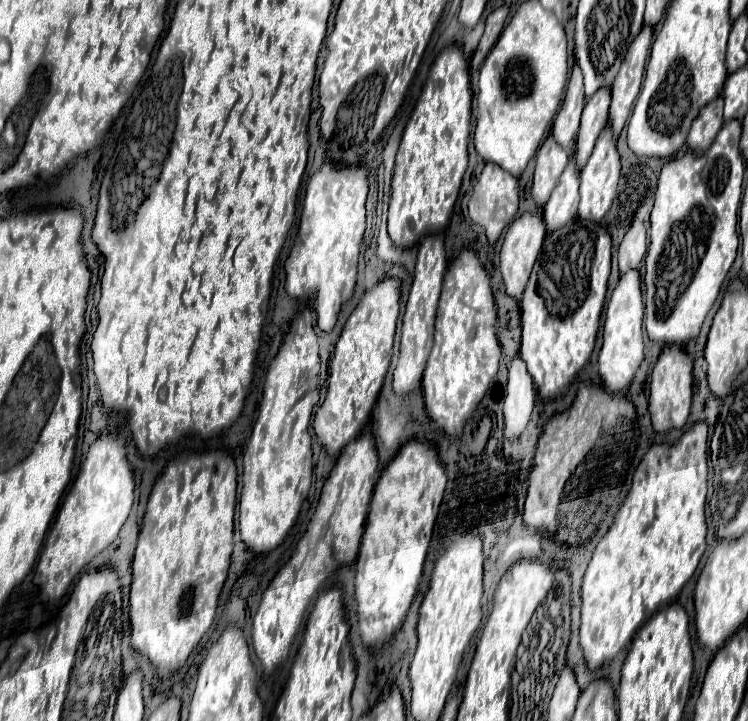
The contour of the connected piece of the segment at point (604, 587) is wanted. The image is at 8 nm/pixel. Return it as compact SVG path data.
M698 422L677 443L655 444L649 448L648 454L642 458L634 472L632 488L620 506L614 524L598 542L582 582L580 646L590 670L598 670L606 662L612 662L618 652L632 642L640 626L650 616L654 616L656 610L670 604L668 600L676 598L684 584L692 578L707 546L708 528L704 516L708 492L707 442L708 425L706 422Z

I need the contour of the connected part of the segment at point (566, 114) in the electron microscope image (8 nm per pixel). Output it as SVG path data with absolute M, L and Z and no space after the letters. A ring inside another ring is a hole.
M574 66L568 88L566 88L566 98L564 98L562 108L552 126L552 136L558 144L562 144L562 148L574 146L582 108L584 108L584 82L582 82L580 68Z

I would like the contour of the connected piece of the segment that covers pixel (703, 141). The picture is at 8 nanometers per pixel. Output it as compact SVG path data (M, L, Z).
M718 96L710 104L706 104L700 110L698 118L692 122L692 128L690 128L690 134L688 134L690 150L696 156L702 156L710 148L710 144L714 142L714 138L720 132L722 124L724 124L724 118L722 118L722 98Z

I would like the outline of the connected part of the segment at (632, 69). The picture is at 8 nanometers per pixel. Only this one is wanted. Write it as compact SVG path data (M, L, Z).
M644 26L642 32L630 44L626 58L622 62L622 68L614 80L612 104L610 104L610 126L612 126L614 138L620 136L622 128L630 116L632 104L638 98L650 42L652 42L652 28Z

